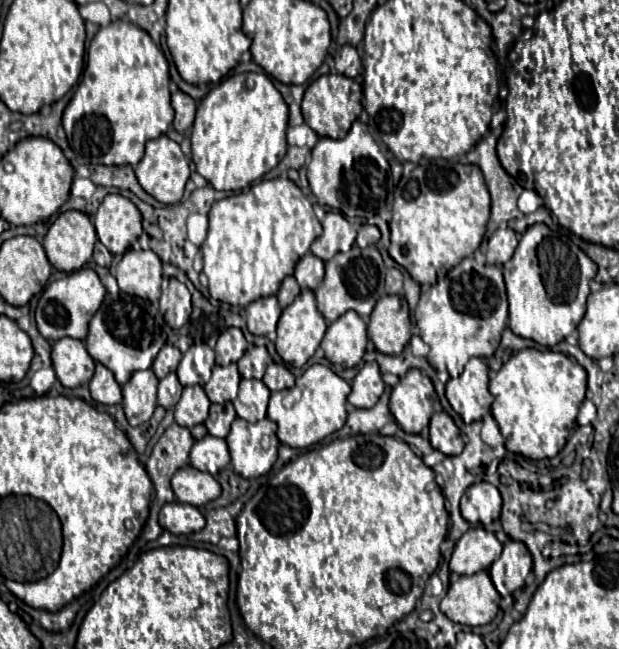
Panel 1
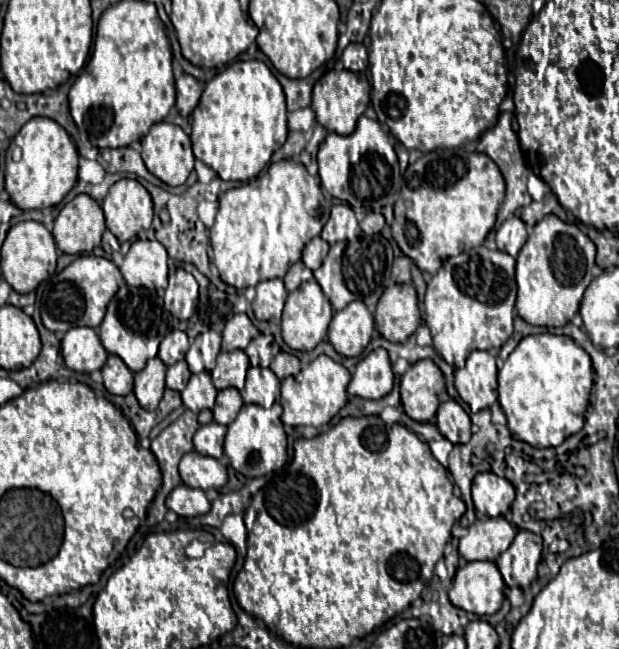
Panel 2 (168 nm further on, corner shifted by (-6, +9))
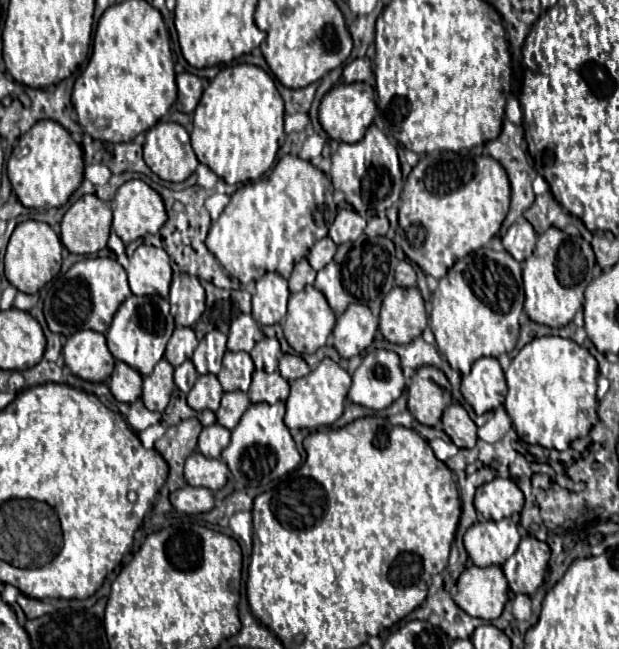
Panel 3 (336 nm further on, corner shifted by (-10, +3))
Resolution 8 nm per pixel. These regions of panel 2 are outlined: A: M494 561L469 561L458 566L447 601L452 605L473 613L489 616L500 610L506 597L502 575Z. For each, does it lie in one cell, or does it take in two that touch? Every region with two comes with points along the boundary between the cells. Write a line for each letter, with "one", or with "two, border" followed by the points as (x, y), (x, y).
A: one

